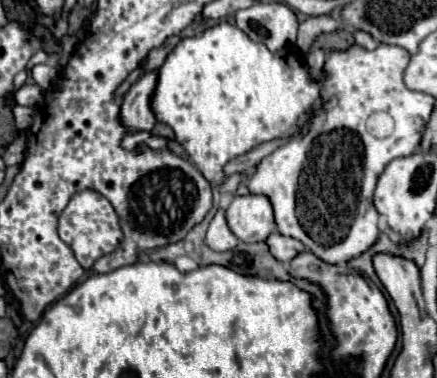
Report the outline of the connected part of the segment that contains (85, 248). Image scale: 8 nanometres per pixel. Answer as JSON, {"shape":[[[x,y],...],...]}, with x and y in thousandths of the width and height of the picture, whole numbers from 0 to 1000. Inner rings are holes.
{"shape":[[[190,503],[158,529],[135,571],[135,630],[167,661],[172,683],[195,714],[208,714],[213,693],[268,656],[281,619],[259,545],[217,503]]]}

